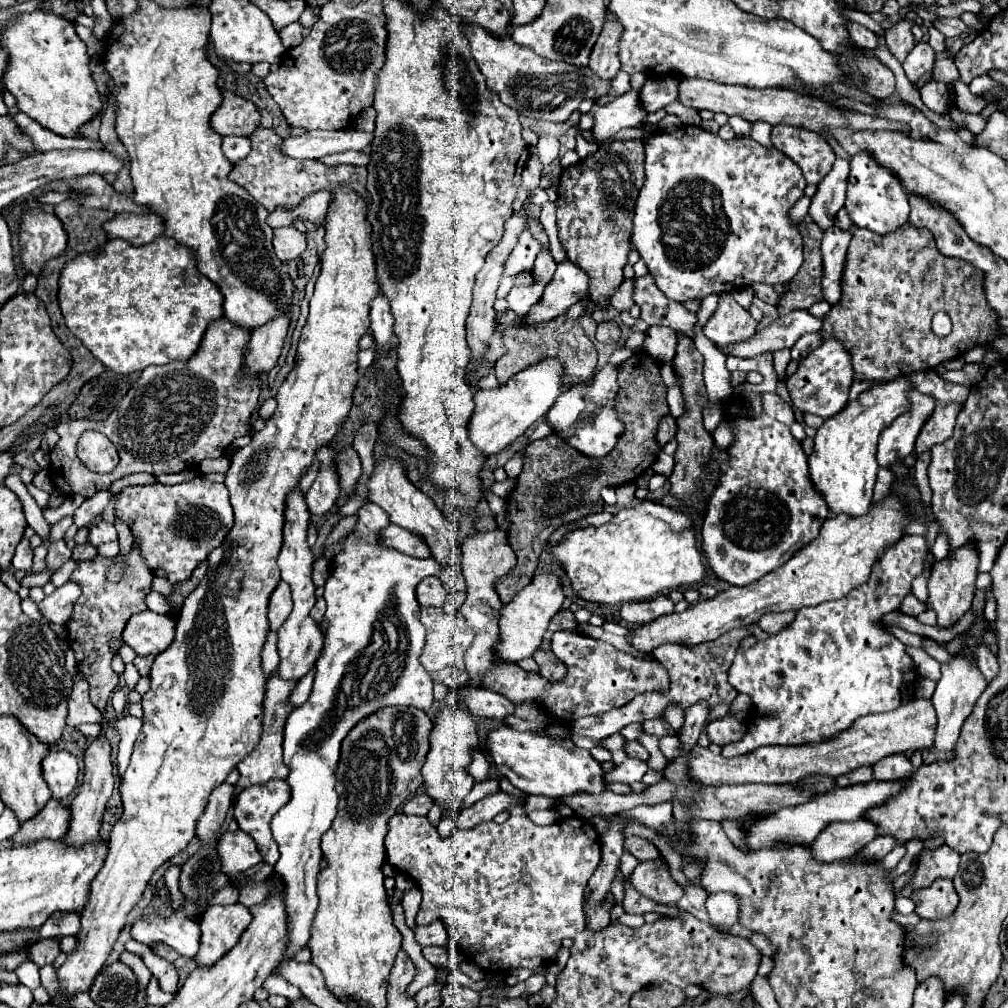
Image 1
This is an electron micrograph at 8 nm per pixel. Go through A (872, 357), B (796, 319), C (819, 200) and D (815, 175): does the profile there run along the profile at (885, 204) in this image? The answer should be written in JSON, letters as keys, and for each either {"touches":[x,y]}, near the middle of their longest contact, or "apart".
{"A":{"touches":[880,233]},"B":"apart","C":{"touches":[847,183]},"D":"apart"}

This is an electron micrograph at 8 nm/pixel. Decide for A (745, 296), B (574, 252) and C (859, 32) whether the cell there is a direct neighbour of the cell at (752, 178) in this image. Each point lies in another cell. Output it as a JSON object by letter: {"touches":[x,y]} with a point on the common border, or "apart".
{"A":{"touches":[742,286]},"B":{"touches":[638,192]},"C":"apart"}

